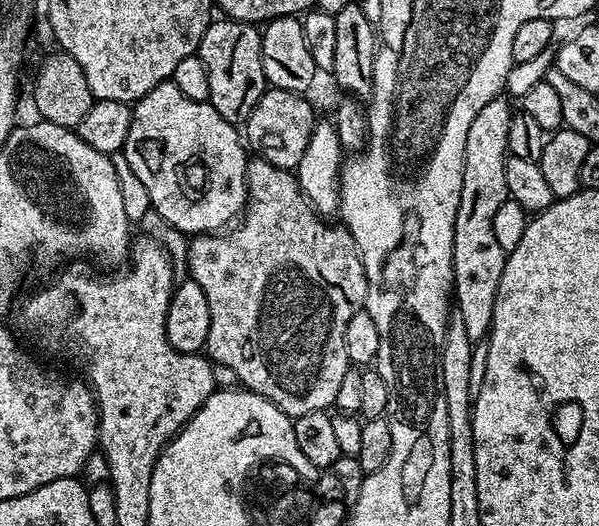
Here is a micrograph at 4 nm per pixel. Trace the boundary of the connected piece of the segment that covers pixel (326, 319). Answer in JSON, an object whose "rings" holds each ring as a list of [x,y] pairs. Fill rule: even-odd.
{"rings":[[[255,156],[247,164],[247,204],[238,225],[226,232],[196,234],[187,243],[185,270],[191,273],[188,274],[190,281],[201,284],[201,292],[205,292],[205,300],[209,300],[211,323],[205,350],[210,361],[233,368],[237,374],[238,385],[242,389],[265,396],[265,400],[277,404],[277,408],[281,408],[281,412],[288,414],[292,420],[309,412],[326,411],[334,407],[335,397],[341,388],[341,380],[345,380],[345,372],[352,365],[345,352],[345,328],[349,328],[349,320],[353,320],[356,312],[364,309],[367,301],[367,277],[353,236],[342,224],[326,226],[323,222],[326,221],[311,207],[311,203],[303,195],[303,189],[299,187],[298,177],[292,171],[277,168],[264,158]]]}

